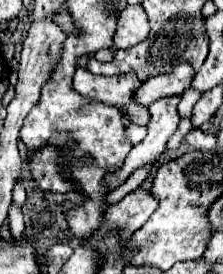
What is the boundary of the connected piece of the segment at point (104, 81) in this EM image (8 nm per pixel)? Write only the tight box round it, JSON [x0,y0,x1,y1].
[74,67,148,125]

